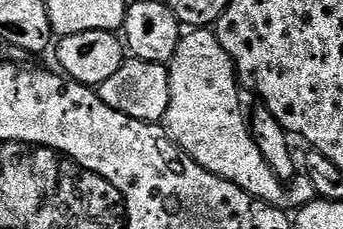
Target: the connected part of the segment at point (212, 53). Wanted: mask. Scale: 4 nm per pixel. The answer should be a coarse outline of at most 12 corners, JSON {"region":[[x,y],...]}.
{"region":[[206,27],[168,62],[166,136],[204,171],[297,211],[242,114],[238,74]]}

